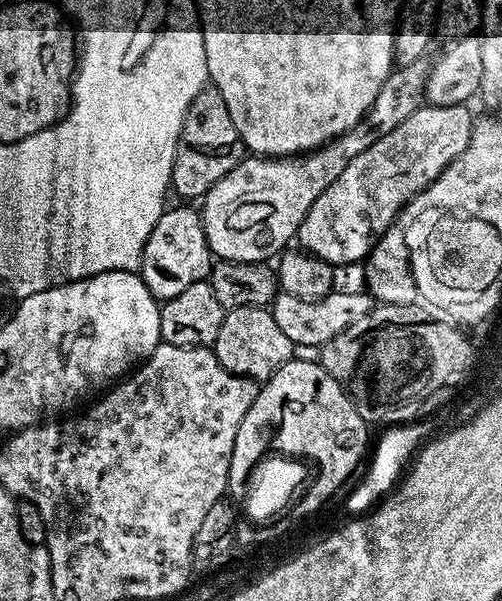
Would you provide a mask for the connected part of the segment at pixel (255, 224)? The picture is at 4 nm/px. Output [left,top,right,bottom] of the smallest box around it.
[201,60,431,264]

